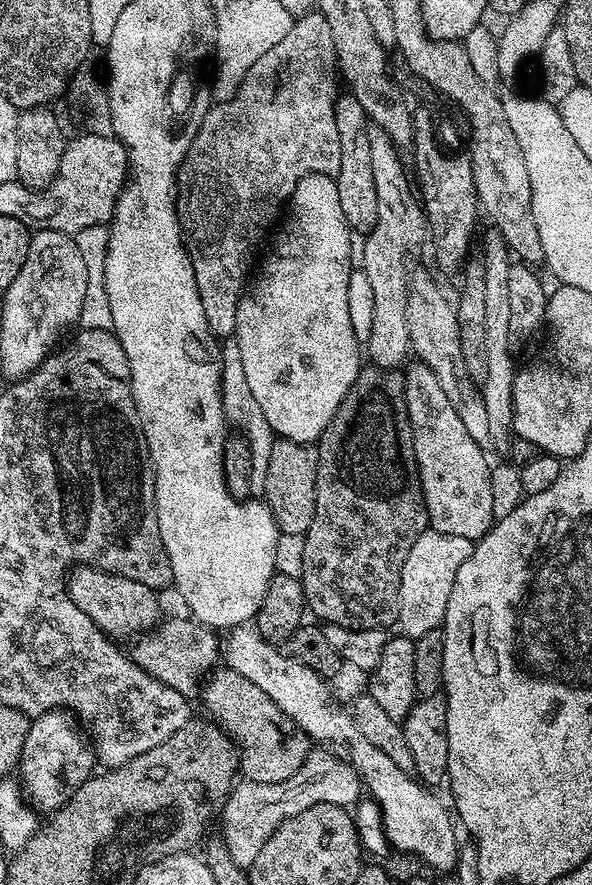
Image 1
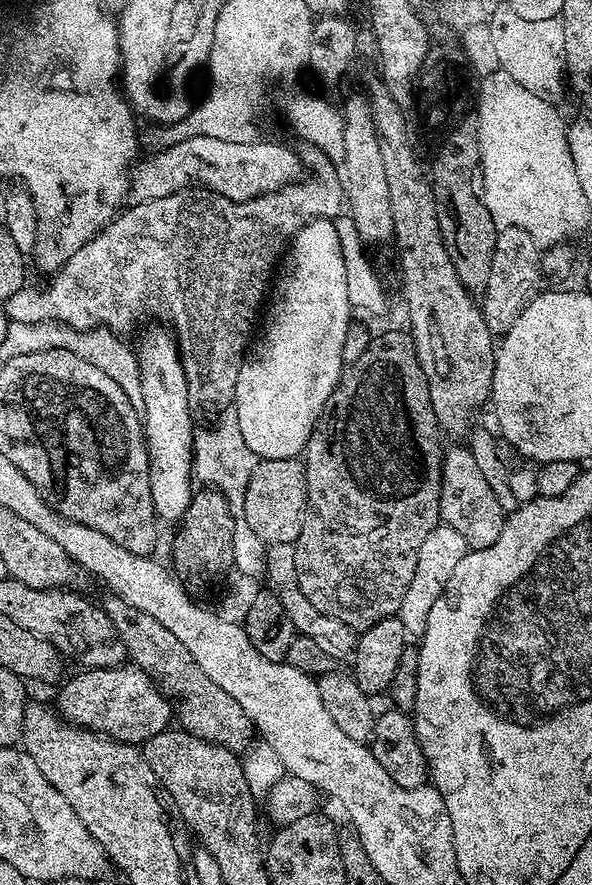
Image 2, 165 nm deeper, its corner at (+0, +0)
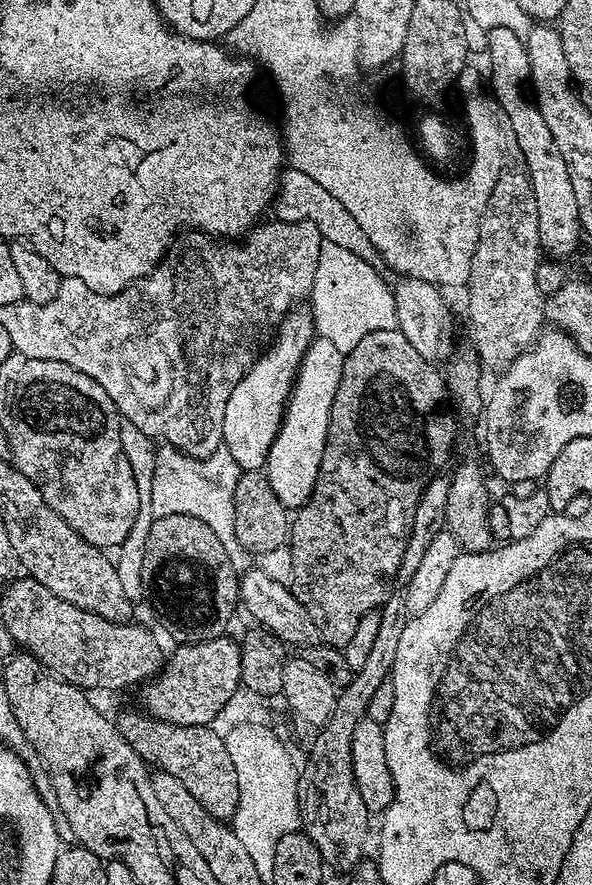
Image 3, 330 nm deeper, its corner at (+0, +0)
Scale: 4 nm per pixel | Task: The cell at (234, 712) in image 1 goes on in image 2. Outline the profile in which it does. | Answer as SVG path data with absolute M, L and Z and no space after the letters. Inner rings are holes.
M108 594L105 597L105 600L102 600L104 613L108 615L110 622L114 622L114 628L127 655L128 652L132 655L131 663L152 677L160 691L174 701L174 716L178 724L180 720L179 727L211 744L220 744L233 750L247 749L250 744L248 739L254 736L252 719L245 714L242 706L238 706L238 702L234 702L234 698L230 698L230 694L226 694L226 690L222 690L222 686L214 686L214 682L206 678L206 670L202 670L202 666L194 662L194 654L190 654L190 650L186 650L186 646L182 646L182 642L178 642L178 638L174 638L174 634L170 634L170 630L166 630L162 622L158 622L158 618L150 618L150 614L134 610L134 606L130 606L121 596Z

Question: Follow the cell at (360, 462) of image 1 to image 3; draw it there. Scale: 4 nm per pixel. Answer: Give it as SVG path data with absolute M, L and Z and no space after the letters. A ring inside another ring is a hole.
M399 327L374 330L374 334L366 334L366 338L362 338L362 342L358 342L358 346L354 346L354 350L345 355L342 382L338 382L338 394L334 394L334 406L330 406L330 426L326 434L320 473L310 498L301 508L295 509L290 520L290 549L292 548L290 587L296 597L304 603L309 614L316 619L316 629L319 630L323 643L333 648L343 649L344 645L350 642L350 638L354 638L354 630L358 630L358 622L363 616L367 612L383 608L385 602L392 597L402 554L406 550L408 536L412 533L412 523L414 514L418 510L418 502L429 482L437 474L445 471L444 463L452 452L452 443L456 440L458 416L454 411L453 398L449 393L445 373L436 368L439 367L433 361L422 358L422 354L414 350L414 346L407 340L406 334L400 332Z

